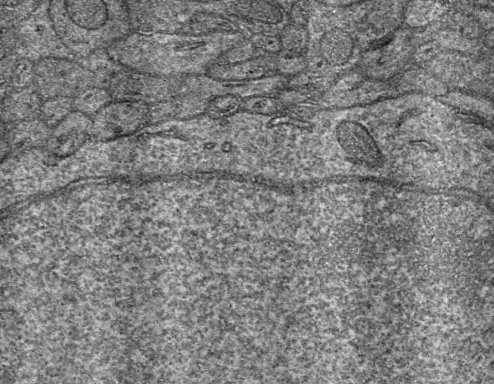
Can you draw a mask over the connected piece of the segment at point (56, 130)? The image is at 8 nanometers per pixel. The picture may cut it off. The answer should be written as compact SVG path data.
M71 111L53 128L44 148L58 157L71 155L88 139L92 117Z

